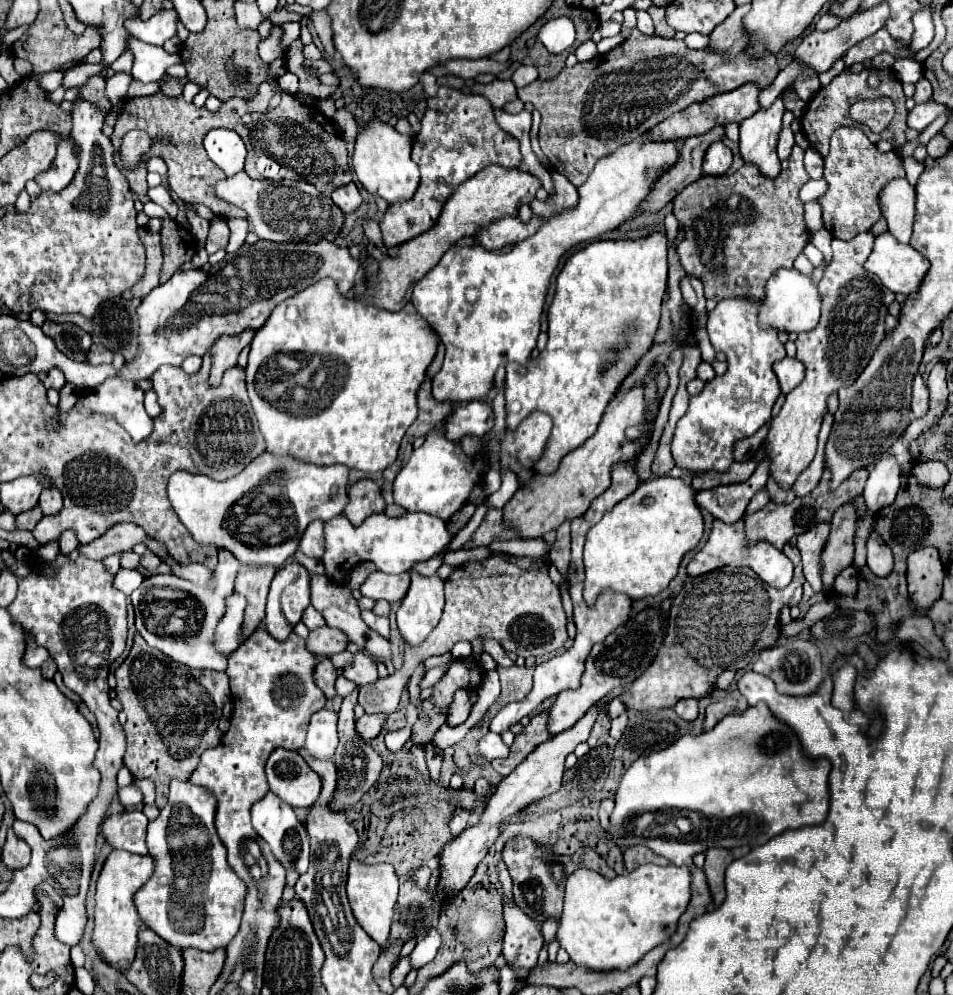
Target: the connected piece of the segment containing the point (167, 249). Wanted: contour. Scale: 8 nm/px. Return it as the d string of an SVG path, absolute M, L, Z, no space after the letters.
M161 218L161 246L165 254L165 264L162 266L160 283L165 283L177 271L181 264L193 258L195 254L195 240L193 236L175 220Z

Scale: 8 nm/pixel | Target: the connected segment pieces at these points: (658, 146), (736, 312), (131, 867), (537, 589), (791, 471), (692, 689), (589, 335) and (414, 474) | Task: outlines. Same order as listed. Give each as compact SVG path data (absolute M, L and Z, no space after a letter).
M643 134L633 142L621 146L609 156L599 158L593 172L589 174L587 182L577 188L579 202L573 208L559 212L557 216L549 218L541 224L537 234L527 240L513 244L505 252L489 252L481 246L469 248L449 248L441 262L429 270L417 284L411 296L411 304L415 310L433 326L439 334L441 342L445 344L445 360L441 370L433 376L433 398L439 402L471 402L471 400L489 400L489 392L495 384L495 372L499 366L509 362L527 364L531 352L537 344L541 314L545 304L545 294L549 288L549 278L557 268L559 258L579 242L599 238L601 234L619 228L621 224L629 222L641 202L649 196L653 184L661 178L661 174L671 168L679 158L681 140L653 140L651 134Z
M739 296L723 298L709 312L709 340L715 350L727 356L727 372L707 382L701 394L689 398L689 410L677 422L673 438L673 458L677 466L693 472L727 472L733 464L735 442L753 436L771 420L771 408L781 394L773 362L785 358L785 346L779 342L777 330L759 324L761 306L763 300Z
M113 850L99 874L97 880L97 906L95 906L95 928L93 928L93 946L99 950L103 962L115 968L119 974L127 972L137 950L137 932L143 920L133 904L135 890L139 890L147 878L155 872L155 862L149 854L139 856L125 850Z
M493 552L491 556L487 556L485 560L471 560L465 562L461 566L457 566L451 576L445 580L445 608L443 608L443 616L441 622L437 624L437 628L429 634L427 642L423 642L423 646L405 646L405 662L401 666L401 670L397 670L393 676L389 678L379 678L373 684L361 686L359 690L359 704L365 708L367 714L375 714L375 712L383 712L383 714L391 714L397 710L399 706L399 698L403 692L403 686L407 684L407 678L413 674L413 670L417 668L417 664L433 654L445 654L453 648L453 644L457 644L459 640L475 640L477 636L489 636L495 638L507 652L515 652L517 656L545 656L545 654L553 654L559 652L563 648L563 644L567 642L567 618L565 618L565 610L561 604L561 594L559 588L553 584L553 580L549 578L547 566L541 568L531 568L531 570L523 570L519 566L515 566L513 562L509 562L511 554L505 552Z
M861 232L847 242L837 238L831 242L833 258L819 282L819 294L823 298L821 320L815 330L801 332L795 340L797 358L805 364L807 372L803 382L787 394L765 438L765 448L771 456L771 476L785 488L793 486L801 470L805 470L815 456L819 428L827 412L827 398L841 386L849 386L859 378L885 338L887 306L895 300L895 294L887 290L875 274L867 274L863 268L873 238L873 232Z
M787 544L783 552L795 566L793 580L783 590L757 584L759 580L751 580L751 570L733 566L687 578L681 592L673 598L663 650L659 650L655 662L625 688L621 696L625 706L633 710L649 710L675 706L675 700L681 698L699 700L713 690L713 682L723 670L745 670L755 656L771 648L781 634L779 610L801 602L805 582L799 550Z
M657 232L641 240L601 240L573 254L555 280L555 296L547 310L549 342L545 350L529 364L529 368L507 366L505 378L505 412L507 430L515 428L529 418L535 410L549 414L553 430L547 440L543 456L535 462L537 474L553 474L561 458L573 448L581 446L591 434L595 434L599 418L605 412L607 402L623 382L623 378L635 368L635 362L647 352L661 320L661 304L667 290L667 238Z
M435 428L425 436L423 446L413 450L409 462L397 474L393 484L395 504L407 512L425 512L447 522L467 502L471 488L477 484L477 464L481 464L481 456L479 460L469 460L459 442L443 438Z

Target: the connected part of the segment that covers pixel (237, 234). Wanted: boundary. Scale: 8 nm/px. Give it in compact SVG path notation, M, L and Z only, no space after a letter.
M243 218L227 219L227 224L230 229L230 239L225 250L231 254L231 252L239 250L239 246L245 242L249 226L247 220Z

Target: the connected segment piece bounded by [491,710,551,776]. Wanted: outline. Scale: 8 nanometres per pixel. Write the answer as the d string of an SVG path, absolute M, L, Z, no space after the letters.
M543 710L541 714L533 716L531 722L525 726L525 730L521 734L515 736L515 742L511 746L511 754L503 760L493 760L493 768L501 774L501 776L507 776L515 770L517 764L521 764L541 742L549 740L551 734L547 730L547 714L549 710Z

